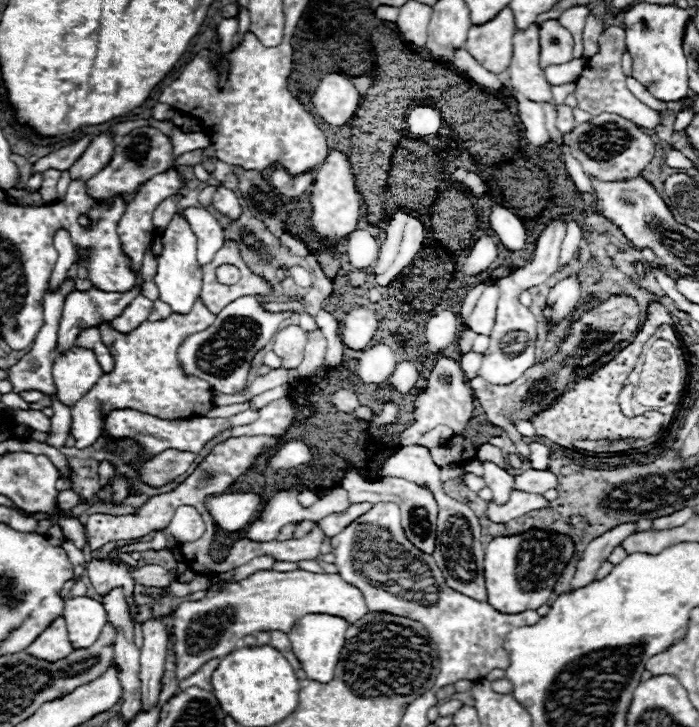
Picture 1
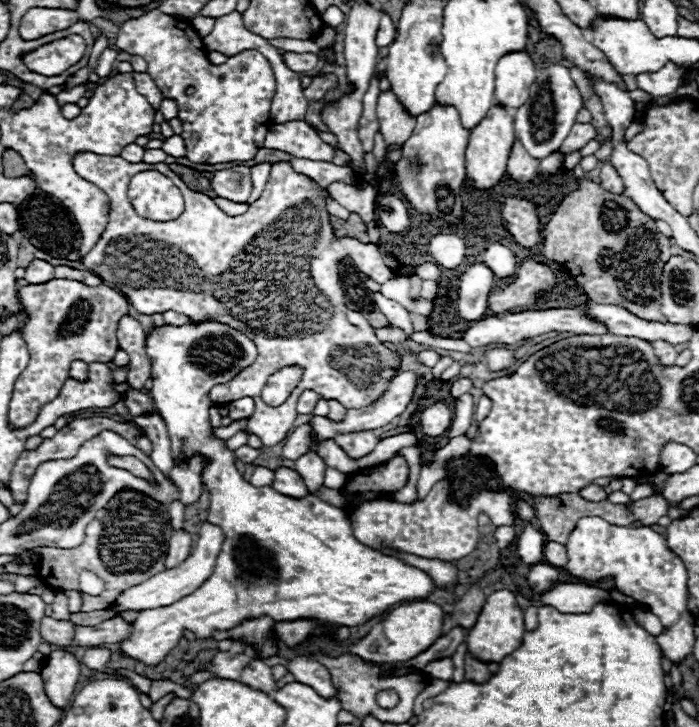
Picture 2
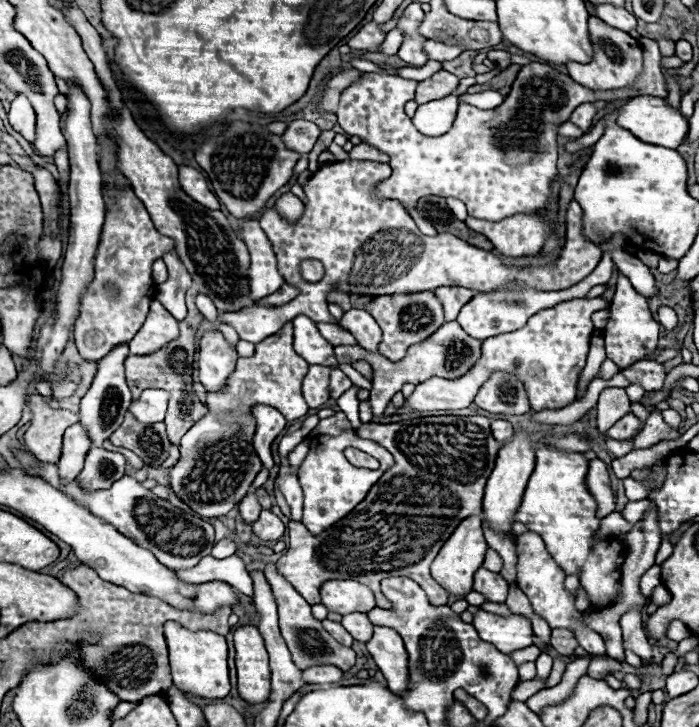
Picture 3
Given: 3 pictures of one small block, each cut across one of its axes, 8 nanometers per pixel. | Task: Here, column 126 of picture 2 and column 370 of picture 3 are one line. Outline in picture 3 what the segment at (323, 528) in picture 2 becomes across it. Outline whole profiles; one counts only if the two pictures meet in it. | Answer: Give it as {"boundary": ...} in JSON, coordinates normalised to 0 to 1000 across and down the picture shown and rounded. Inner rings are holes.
{"boundary":[[[535,861],[535,878],[524,883],[524,894],[549,927],[555,946],[564,955],[584,949],[584,900],[578,883],[564,864]]]}

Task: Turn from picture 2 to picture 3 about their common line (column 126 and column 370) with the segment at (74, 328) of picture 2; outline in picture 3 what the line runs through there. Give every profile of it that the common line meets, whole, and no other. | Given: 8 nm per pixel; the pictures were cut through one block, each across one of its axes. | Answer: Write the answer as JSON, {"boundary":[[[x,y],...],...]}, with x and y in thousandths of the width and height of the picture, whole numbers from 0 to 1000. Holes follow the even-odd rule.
{"boundary":[[[618,402],[541,407],[541,410],[532,410],[532,415],[526,418],[526,429],[535,435],[535,440],[546,451],[546,470],[541,479],[546,490],[552,490],[561,498],[572,498],[581,490],[587,476],[607,470],[627,454],[627,448],[635,446],[632,418]]]}

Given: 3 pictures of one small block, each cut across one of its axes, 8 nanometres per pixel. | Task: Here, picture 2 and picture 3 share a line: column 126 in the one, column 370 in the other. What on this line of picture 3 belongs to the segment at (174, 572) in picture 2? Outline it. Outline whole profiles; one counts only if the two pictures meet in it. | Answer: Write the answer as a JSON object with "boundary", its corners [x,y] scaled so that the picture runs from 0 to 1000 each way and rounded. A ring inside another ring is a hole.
{"boundary":[[[469,798],[461,803],[461,831],[481,845],[529,842],[535,831],[535,814],[509,798]]]}

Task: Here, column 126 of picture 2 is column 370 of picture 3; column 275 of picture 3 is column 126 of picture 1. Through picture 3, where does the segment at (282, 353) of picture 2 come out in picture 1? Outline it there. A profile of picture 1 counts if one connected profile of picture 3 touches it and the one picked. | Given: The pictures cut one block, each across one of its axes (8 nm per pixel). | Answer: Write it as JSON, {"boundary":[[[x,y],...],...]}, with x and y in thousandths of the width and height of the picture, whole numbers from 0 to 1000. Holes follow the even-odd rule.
{"boundary":[[[252,234],[232,237],[232,239],[220,242],[220,245],[215,245],[206,256],[200,256],[200,261],[192,267],[192,275],[180,283],[180,292],[175,294],[166,319],[169,319],[169,325],[175,327],[175,338],[177,338],[180,349],[189,355],[195,371],[200,371],[200,366],[203,366],[203,355],[206,355],[206,344],[209,344],[209,338],[217,333],[217,322],[220,322],[217,292],[220,292],[220,286],[223,286],[232,275],[237,275],[240,270],[252,267],[255,259],[258,259],[255,237],[252,237]],[[197,407],[192,410],[192,415],[186,415],[186,421],[180,421],[180,426],[169,437],[163,437],[163,443],[155,443],[155,448],[180,459],[186,454],[195,454],[206,440],[212,440],[215,426],[217,413],[212,413],[209,407]]]}

